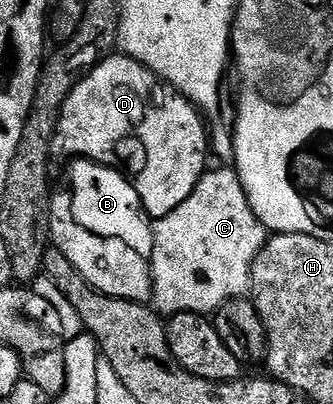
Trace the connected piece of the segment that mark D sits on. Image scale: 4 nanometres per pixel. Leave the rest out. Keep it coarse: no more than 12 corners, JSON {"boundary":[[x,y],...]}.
{"boundary":[[126,55],[73,87],[51,156],[125,171],[148,216],[207,172],[192,101]]}

